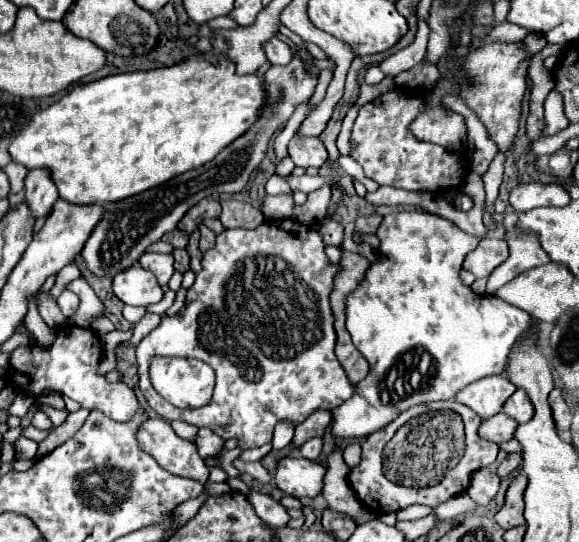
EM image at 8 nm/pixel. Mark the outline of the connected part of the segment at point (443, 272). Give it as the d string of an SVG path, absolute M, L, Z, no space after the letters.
M403 210L383 216L375 236L379 238L379 256L365 272L363 282L347 296L347 330L355 348L367 358L371 370L355 388L355 396L331 410L331 436L349 440L365 438L387 424L411 406L433 400L449 400L459 390L485 376L503 374L513 346L523 338L537 338L533 318L499 296L475 294L463 284L459 272L465 256L477 248L479 240L459 230L453 222L419 210Z

